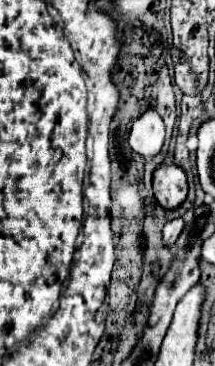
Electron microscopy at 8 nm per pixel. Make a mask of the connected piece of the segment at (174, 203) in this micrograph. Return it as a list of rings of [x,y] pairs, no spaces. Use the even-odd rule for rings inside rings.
[[[160,164],[154,172],[154,198],[164,210],[176,210],[182,206],[188,194],[186,174],[176,164]]]

